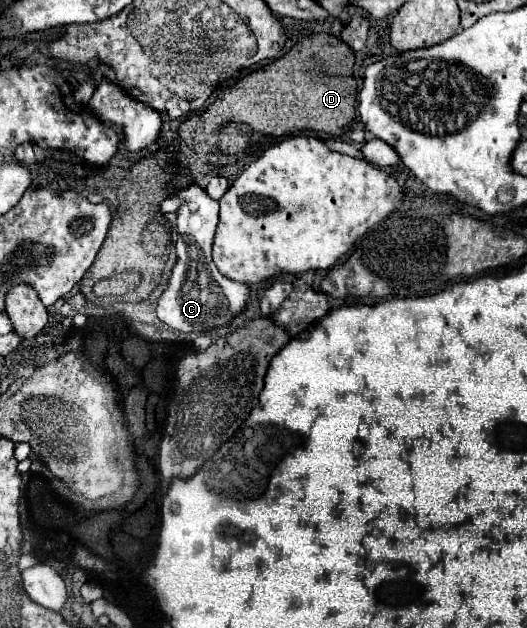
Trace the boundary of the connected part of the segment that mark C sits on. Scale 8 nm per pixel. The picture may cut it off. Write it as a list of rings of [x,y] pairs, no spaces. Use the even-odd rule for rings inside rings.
[[[190,185],[176,193],[184,205],[178,209],[178,261],[172,269],[168,287],[158,299],[158,319],[180,333],[210,333],[212,329],[226,327],[236,315],[240,315],[248,301],[250,289],[246,283],[224,277],[212,261],[212,241],[218,223],[218,203],[206,195],[198,185]]]

